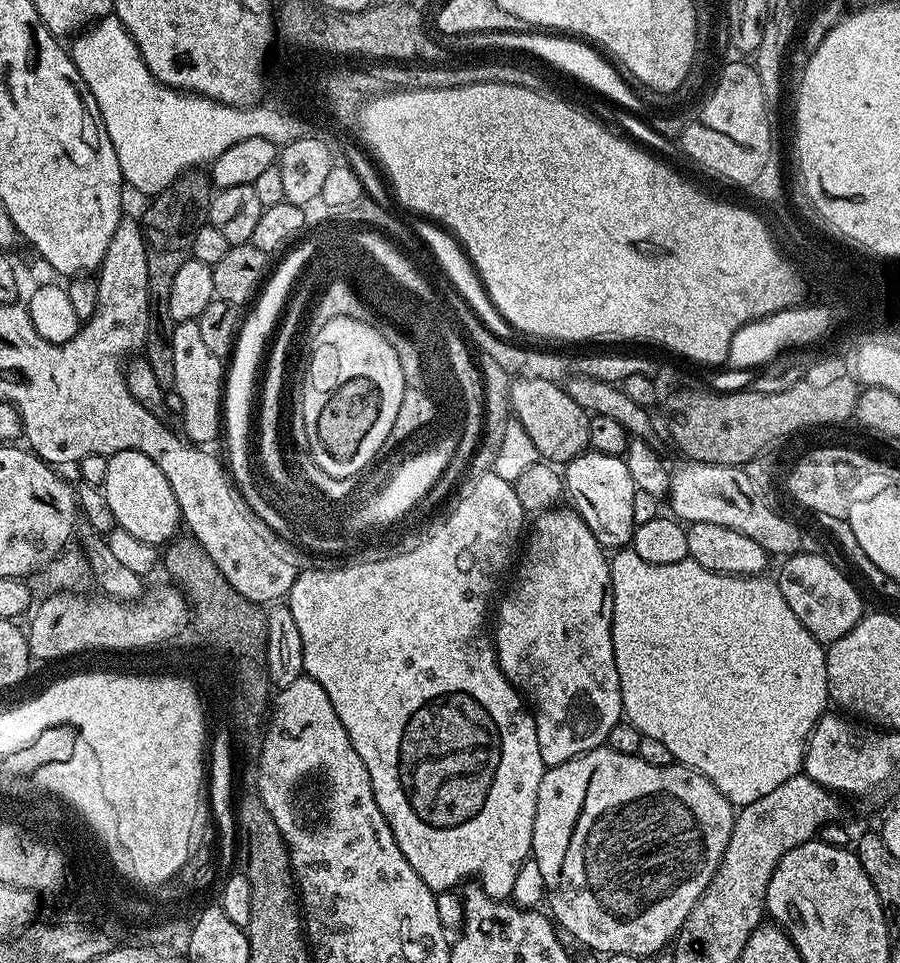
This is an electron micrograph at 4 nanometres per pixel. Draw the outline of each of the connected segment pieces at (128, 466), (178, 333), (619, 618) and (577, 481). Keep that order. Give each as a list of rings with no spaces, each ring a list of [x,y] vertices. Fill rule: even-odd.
[[[122,450],[107,459],[102,491],[116,519],[116,527],[134,534],[134,538],[142,538],[142,542],[157,546],[175,540],[181,531],[182,521],[178,498],[174,498],[174,490],[170,490],[166,474],[162,474],[146,454],[138,454],[138,450]]]
[[[182,320],[173,327],[171,346],[174,354],[174,394],[182,398],[179,415],[184,419],[183,435],[197,446],[208,446],[222,432],[221,401],[224,394],[226,364],[211,353],[201,339],[197,321]]]
[[[631,550],[617,551],[611,557],[610,563],[612,565],[612,641],[614,642],[614,662],[618,666],[618,682],[622,690],[624,716],[640,731],[641,736],[658,738],[658,742],[664,743],[666,750],[670,750],[675,763],[682,764],[686,768],[693,768],[698,774],[702,774],[707,780],[714,782],[716,789],[734,806],[758,802],[758,798],[763,798],[765,794],[770,794],[770,790],[775,790],[777,786],[782,786],[782,782],[786,782],[786,778],[794,778],[801,775],[808,738],[812,733],[812,729],[821,716],[825,714],[830,704],[828,679],[826,678],[826,648],[825,645],[818,643],[810,635],[806,630],[806,626],[802,626],[802,622],[798,622],[798,618],[794,618],[794,610],[790,610],[790,606],[786,606],[786,598],[782,598],[782,590],[779,583],[775,579],[767,580],[767,575],[764,574],[759,576],[727,576],[726,574],[718,574],[717,572],[711,572],[702,566],[698,566],[698,562],[694,562],[691,558],[682,562],[670,562],[670,566],[654,566],[650,562],[642,562],[642,558],[638,558],[638,554],[634,554]]]
[[[586,450],[581,456],[576,456],[566,465],[562,472],[562,479],[567,499],[569,501],[572,499],[570,501],[571,507],[586,522],[586,526],[590,526],[590,530],[594,534],[596,541],[600,543],[601,548],[620,550],[631,545],[632,531],[635,530],[637,525],[634,522],[634,494],[636,493],[636,487],[634,486],[634,478],[630,478],[630,470],[626,470],[626,462],[623,456],[611,456],[610,454]]]

